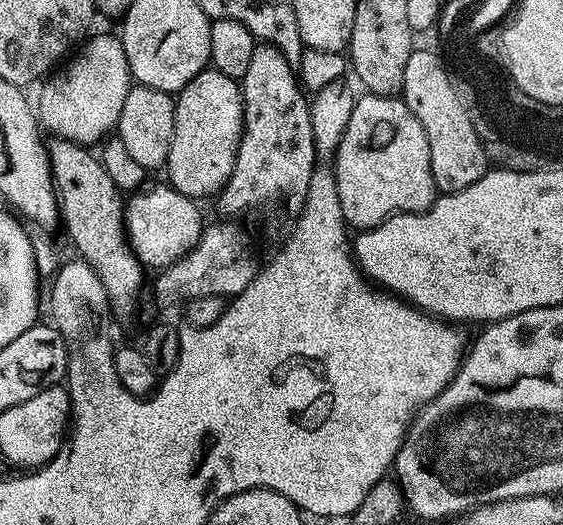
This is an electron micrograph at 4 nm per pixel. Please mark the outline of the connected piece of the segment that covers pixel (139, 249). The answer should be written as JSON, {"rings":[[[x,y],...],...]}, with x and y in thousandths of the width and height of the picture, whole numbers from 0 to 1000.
{"rings":[[[261,352],[229,371],[224,396],[224,451],[254,509],[293,510],[320,495],[355,457],[362,436],[353,387],[307,354]]]}

